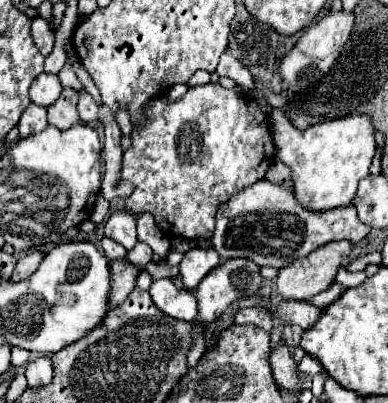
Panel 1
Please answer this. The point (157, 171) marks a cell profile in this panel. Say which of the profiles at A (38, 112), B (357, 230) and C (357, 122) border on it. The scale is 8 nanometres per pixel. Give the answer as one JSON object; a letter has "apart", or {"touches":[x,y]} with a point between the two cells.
{"A":"apart","B":{"touches":[229,199]},"C":{"touches":[272,136]}}

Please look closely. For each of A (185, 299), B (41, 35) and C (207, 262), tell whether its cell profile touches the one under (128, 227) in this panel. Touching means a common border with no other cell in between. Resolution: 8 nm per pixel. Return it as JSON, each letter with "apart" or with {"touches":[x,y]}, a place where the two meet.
{"A":"apart","B":"apart","C":"apart"}

